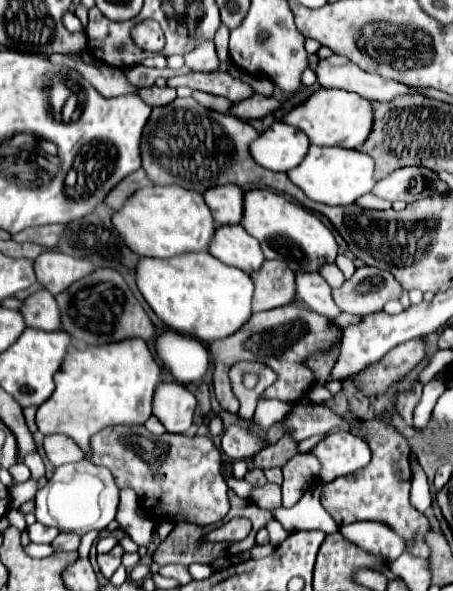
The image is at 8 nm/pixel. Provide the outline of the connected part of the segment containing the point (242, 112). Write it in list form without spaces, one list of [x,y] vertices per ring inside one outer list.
[[[254,93],[250,99],[244,99],[242,103],[232,105],[228,113],[236,115],[238,119],[250,121],[250,119],[262,119],[274,113],[276,109],[280,109],[280,101],[276,101],[274,97],[264,97],[260,93]]]

